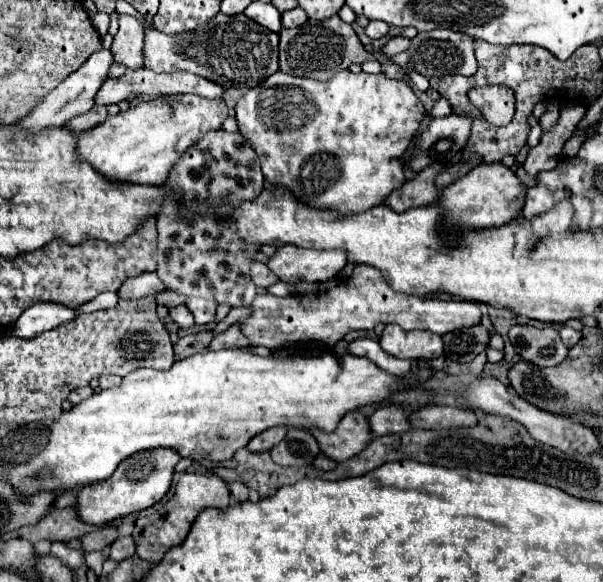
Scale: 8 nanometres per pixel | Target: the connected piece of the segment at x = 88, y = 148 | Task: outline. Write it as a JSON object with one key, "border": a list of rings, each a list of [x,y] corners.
{"border":[[[193,94],[161,96],[151,102],[139,102],[117,116],[109,116],[91,132],[81,134],[77,154],[111,180],[161,186],[183,152],[209,130],[219,130],[225,120],[227,104],[223,100],[207,100]]]}

